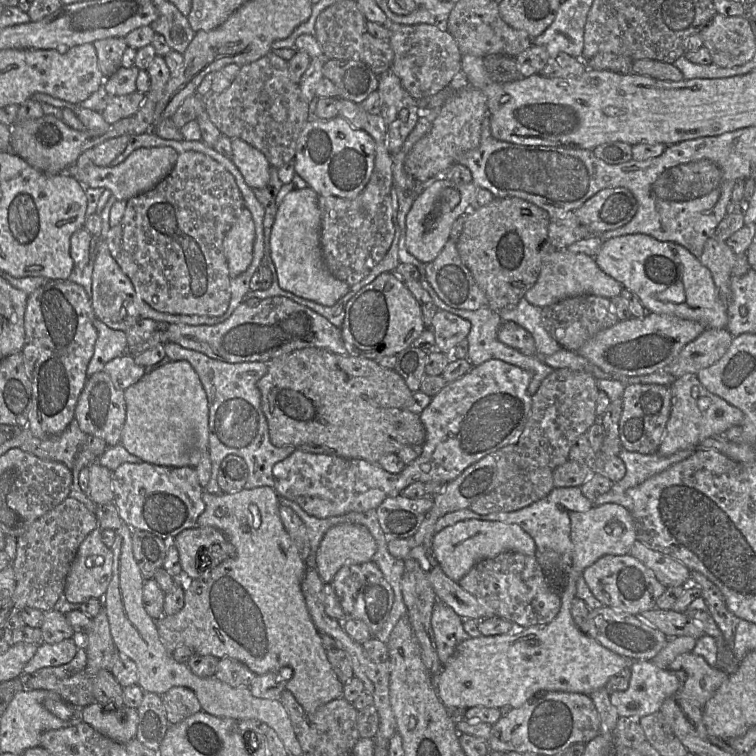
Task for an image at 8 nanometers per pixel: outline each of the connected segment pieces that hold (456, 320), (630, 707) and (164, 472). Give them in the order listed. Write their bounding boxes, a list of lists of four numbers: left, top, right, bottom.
[[430,310,471,354],[611,660,681,718],[112,462,205,542]]

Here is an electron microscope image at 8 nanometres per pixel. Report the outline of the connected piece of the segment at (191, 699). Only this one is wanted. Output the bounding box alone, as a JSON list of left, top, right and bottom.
[162,686,202,725]

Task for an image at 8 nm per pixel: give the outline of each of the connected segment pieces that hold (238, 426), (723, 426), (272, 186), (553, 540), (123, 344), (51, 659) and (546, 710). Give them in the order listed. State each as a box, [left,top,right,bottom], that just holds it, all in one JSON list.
[[164,342,296,489],[657,375,743,456],[253,167,283,275],[434,486,593,556],[87,318,127,376],[23,635,79,680],[486,691,600,755]]

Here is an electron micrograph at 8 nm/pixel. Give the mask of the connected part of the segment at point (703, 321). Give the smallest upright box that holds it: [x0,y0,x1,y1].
[594,234,727,328]

